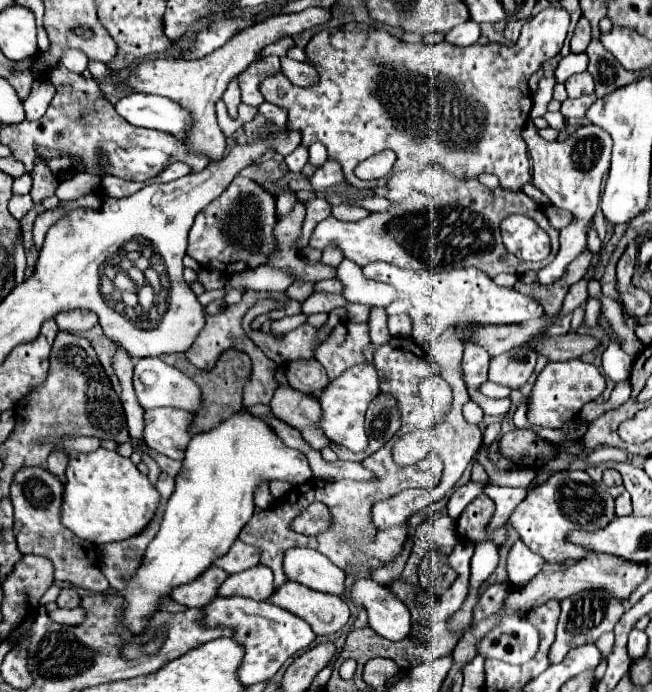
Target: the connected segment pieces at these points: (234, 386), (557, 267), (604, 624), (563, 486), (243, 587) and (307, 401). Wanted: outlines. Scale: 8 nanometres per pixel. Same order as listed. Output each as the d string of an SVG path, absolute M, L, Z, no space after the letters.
M230 348L230 350L226 350L226 352L218 358L216 366L214 366L210 372L198 370L198 368L194 368L192 364L188 364L188 360L184 358L184 354L168 354L168 356L162 356L160 360L166 362L166 364L170 364L170 366L174 366L174 368L178 368L178 370L184 372L186 376L190 376L190 378L198 384L198 388L202 390L202 400L204 400L204 404L202 404L202 410L196 414L196 422L194 422L196 426L194 426L194 428L202 428L202 430L208 432L212 426L216 426L216 424L222 422L224 418L228 418L228 416L232 416L232 414L244 410L240 390L244 388L244 384L246 384L248 378L250 378L250 372L252 372L248 354L244 354L244 352L236 350L236 348Z
M532 122L524 126L522 140L528 146L528 154L532 160L532 176L534 176L534 186L541 190L554 206L566 208L576 216L576 222L566 226L560 232L560 252L554 262L550 262L546 268L536 272L536 282L538 284L554 284L560 278L564 278L568 264L586 248L586 224L592 220L598 204L600 204L600 186L602 178L610 170L610 154L612 154L612 138L604 128L586 124L572 132L566 140L556 140L556 142L546 142L544 138L538 136L538 130Z
M600 590L578 592L576 596L568 596L568 598L560 600L560 606L562 606L562 614L560 614L558 630L556 630L556 642L552 644L552 650L550 650L552 664L562 662L564 656L572 648L582 646L586 642L596 642L604 632L614 630L616 620L620 620L620 616L626 610L622 600L616 600L610 592L600 592Z
M558 472L546 484L528 492L528 496L516 506L510 516L512 526L518 530L522 542L536 554L540 554L546 562L566 562L568 558L580 560L588 554L588 550L580 548L580 544L570 544L566 538L572 530L600 530L608 526L616 518L614 514L614 498L610 496L604 484L594 482L586 472Z
M258 564L240 574L232 574L220 586L218 592L220 596L244 596L252 600L268 600L274 592L272 570L268 566Z
M280 386L274 392L274 398L270 402L272 414L290 424L292 428L300 430L302 438L316 450L322 450L328 446L328 438L324 432L318 428L320 422L320 404L314 398L314 394L304 394L296 392L292 386Z

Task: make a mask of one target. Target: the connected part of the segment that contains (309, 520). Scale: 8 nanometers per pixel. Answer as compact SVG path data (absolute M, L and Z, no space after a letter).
M316 502L316 504L310 504L308 508L304 508L298 514L296 520L292 520L290 528L300 532L300 534L312 536L312 534L328 530L330 524L332 524L332 516L330 516L328 508L324 504L320 504L320 502Z

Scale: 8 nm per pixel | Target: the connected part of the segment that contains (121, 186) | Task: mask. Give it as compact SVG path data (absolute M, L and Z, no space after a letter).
M104 176L102 184L104 184L104 192L114 198L126 198L146 186L146 182L130 182L130 180L122 180L118 176Z

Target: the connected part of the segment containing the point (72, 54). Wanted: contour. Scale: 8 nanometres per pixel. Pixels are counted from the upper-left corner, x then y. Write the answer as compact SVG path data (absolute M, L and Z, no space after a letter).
M68 50L68 52L64 52L64 56L60 56L60 62L68 68L68 70L74 70L74 72L84 72L86 70L86 66L88 66L88 58L84 56L84 52L80 52L80 50Z

